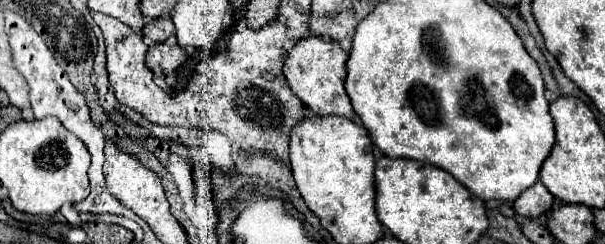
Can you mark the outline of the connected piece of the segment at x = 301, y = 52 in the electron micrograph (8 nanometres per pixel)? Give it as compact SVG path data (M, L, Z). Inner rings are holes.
M305 37L295 43L285 59L283 73L287 77L293 93L315 113L315 115L339 115L345 119L353 119L355 111L345 93L345 75L347 75L347 53L339 47L337 41L329 41L323 37Z

